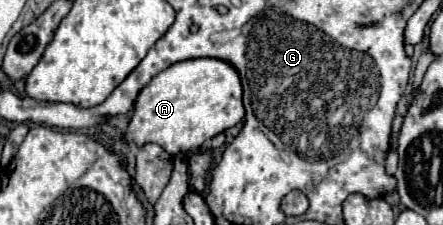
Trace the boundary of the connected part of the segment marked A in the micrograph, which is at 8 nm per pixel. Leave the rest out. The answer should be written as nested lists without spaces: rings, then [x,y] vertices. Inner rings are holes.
[[[187,59],[163,69],[159,75],[155,75],[155,79],[151,79],[151,83],[147,83],[147,87],[143,87],[143,91],[139,91],[123,141],[127,143],[133,141],[137,147],[143,147],[147,143],[157,143],[173,157],[179,153],[187,155],[189,151],[201,147],[213,135],[241,123],[243,117],[245,117],[245,109],[241,105],[239,73],[221,59]]]

